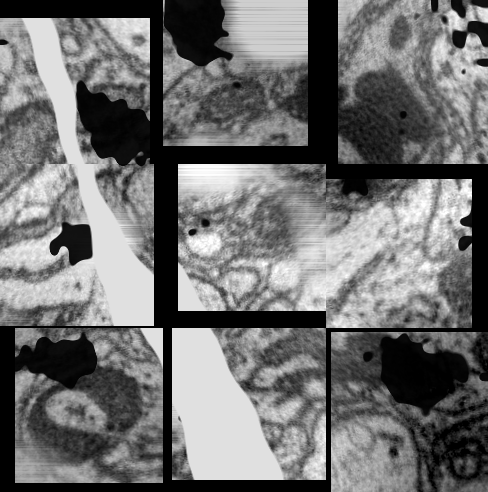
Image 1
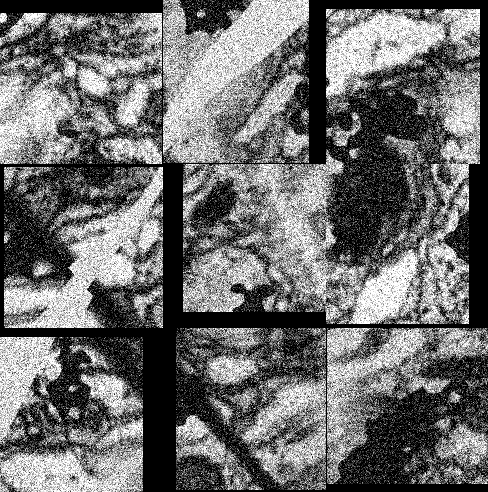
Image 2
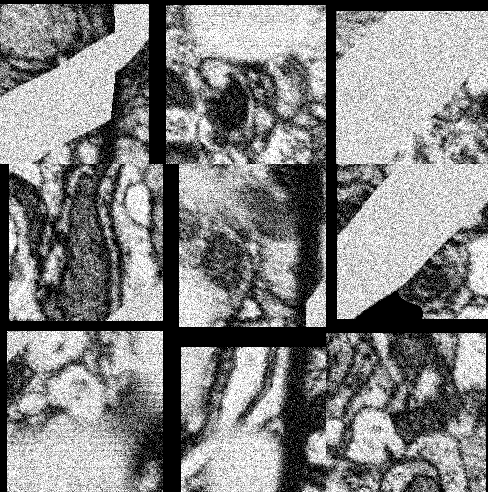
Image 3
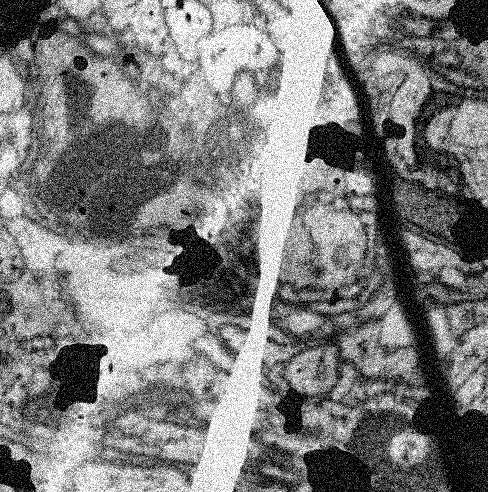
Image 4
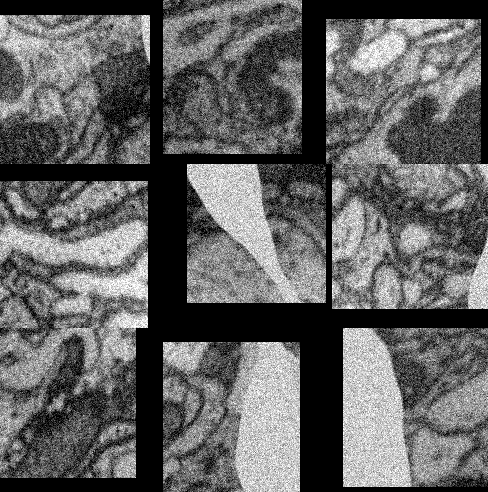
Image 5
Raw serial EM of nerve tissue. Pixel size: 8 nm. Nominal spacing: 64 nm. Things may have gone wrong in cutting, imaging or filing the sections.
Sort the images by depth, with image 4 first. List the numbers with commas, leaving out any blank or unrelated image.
4, 1, 3, 5, 2

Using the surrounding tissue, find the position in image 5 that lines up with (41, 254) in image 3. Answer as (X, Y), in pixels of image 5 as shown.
(45, 409)

